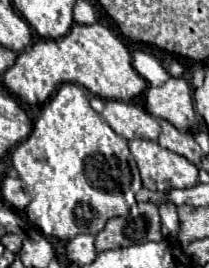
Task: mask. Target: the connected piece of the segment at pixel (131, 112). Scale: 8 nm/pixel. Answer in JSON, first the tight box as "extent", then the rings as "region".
{"extent":[102,100,160,140],"region":[[[106,100],[106,108],[102,112],[106,124],[126,140],[144,138],[144,140],[158,140],[160,122],[148,114],[142,106],[120,102],[120,100]]]}

